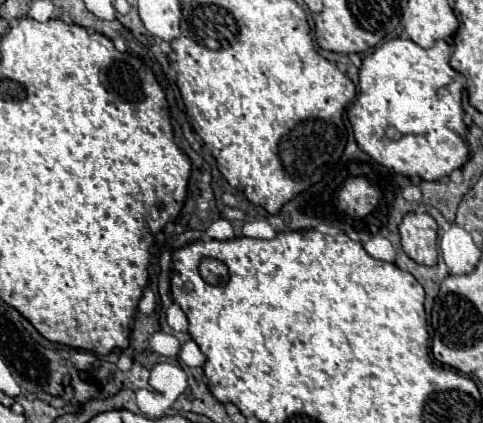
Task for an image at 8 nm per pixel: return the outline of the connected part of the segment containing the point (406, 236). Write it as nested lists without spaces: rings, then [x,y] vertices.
[[[407,214],[399,224],[401,246],[409,258],[423,266],[437,264],[437,222],[425,214]]]

